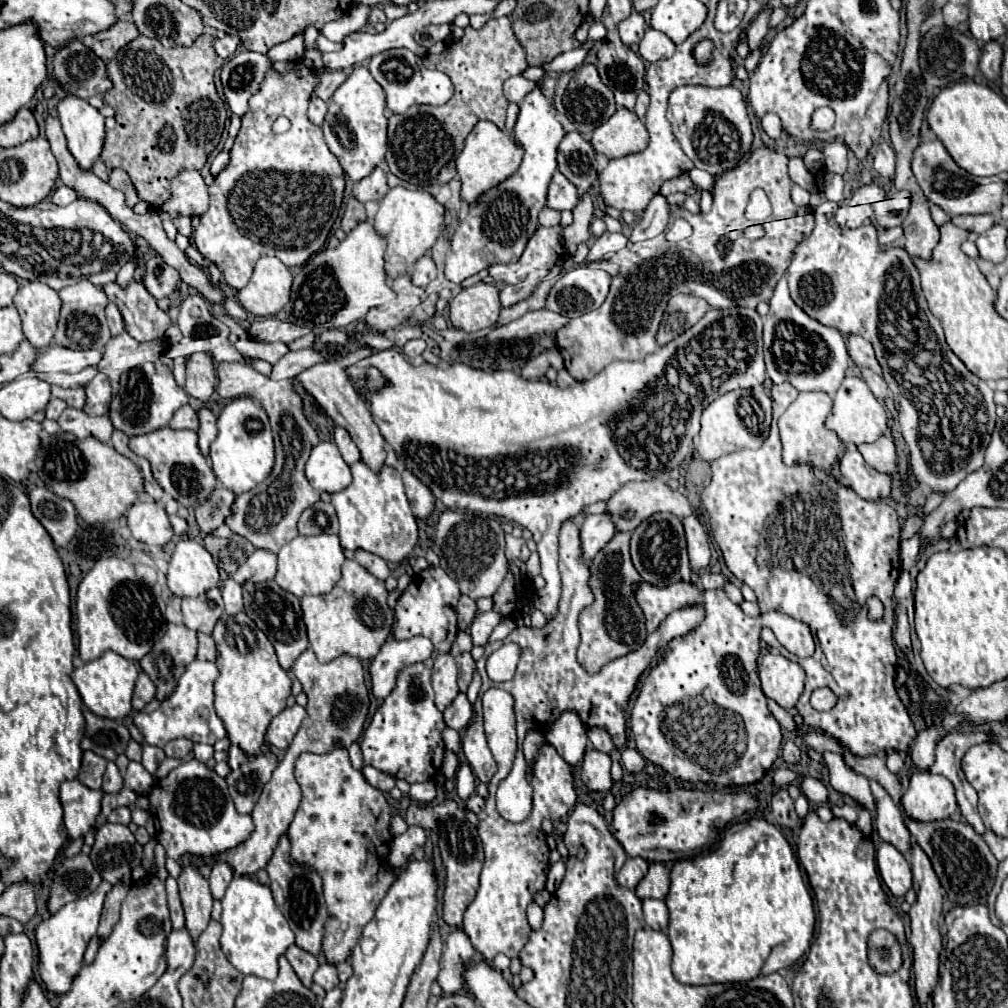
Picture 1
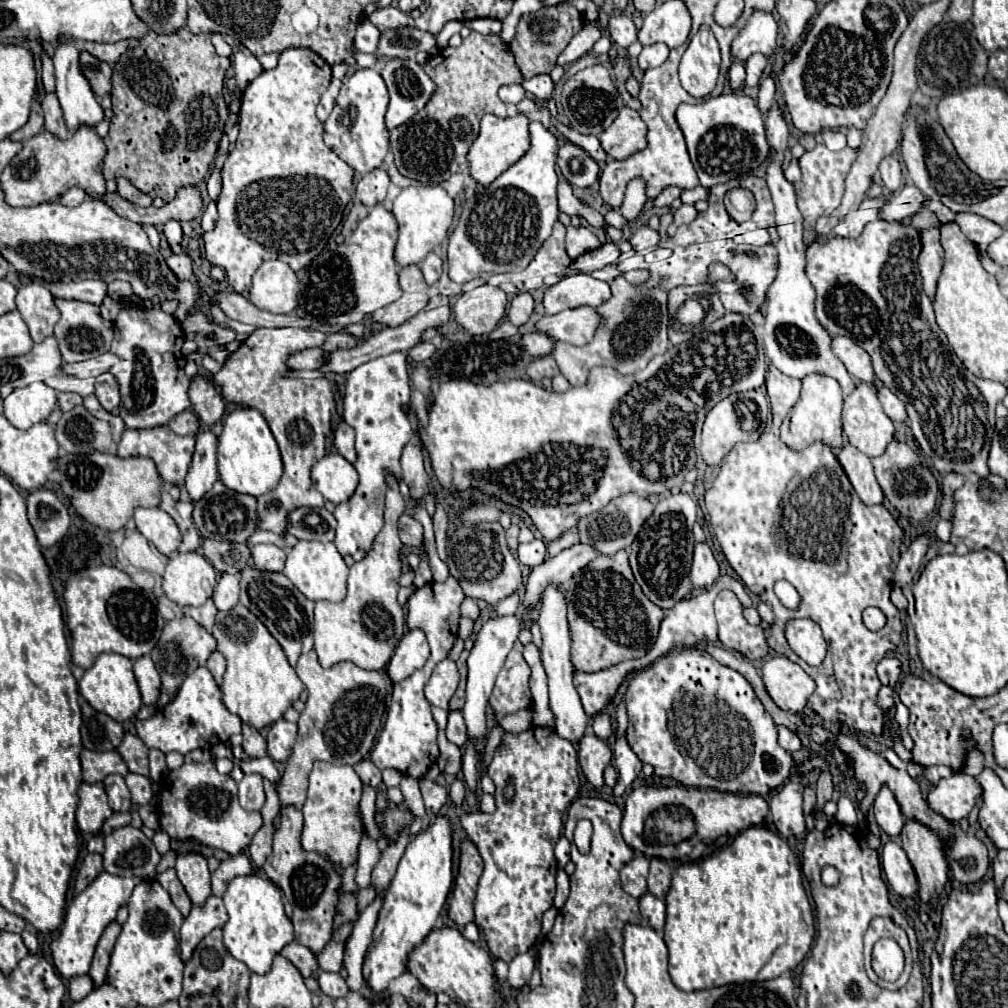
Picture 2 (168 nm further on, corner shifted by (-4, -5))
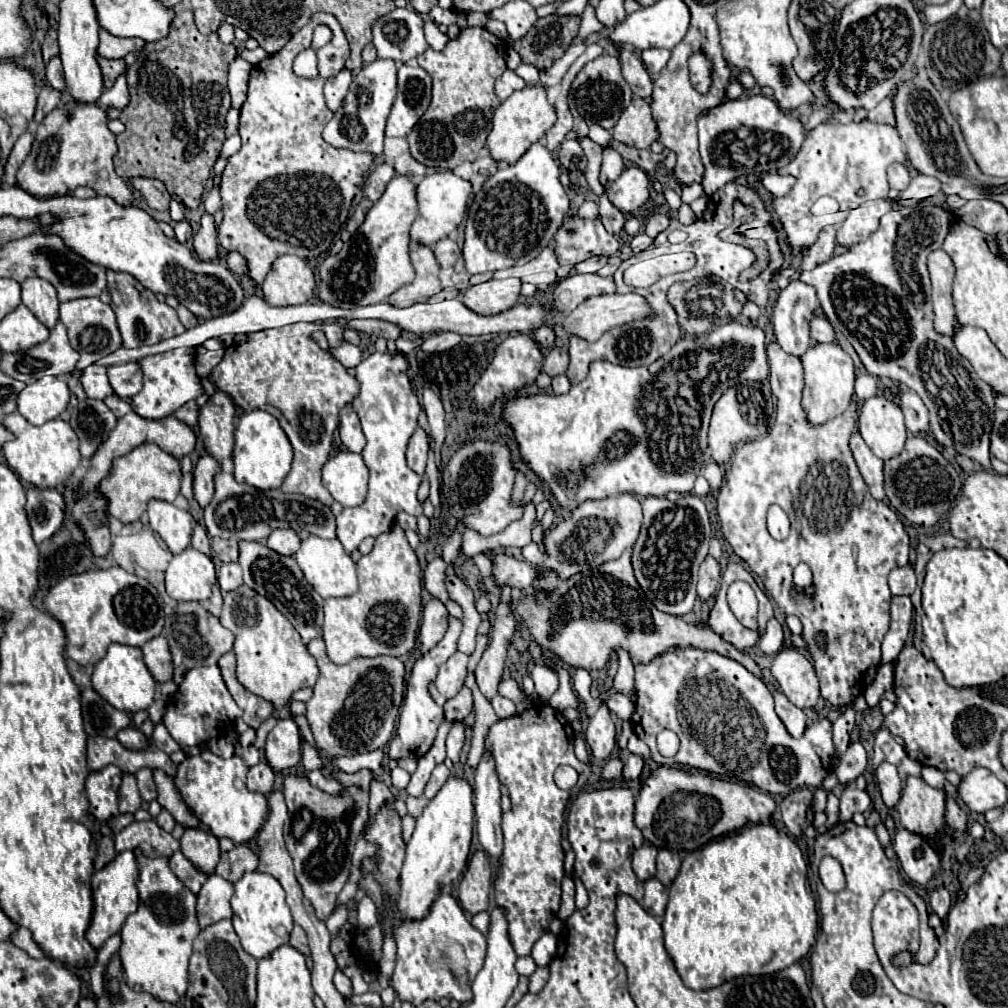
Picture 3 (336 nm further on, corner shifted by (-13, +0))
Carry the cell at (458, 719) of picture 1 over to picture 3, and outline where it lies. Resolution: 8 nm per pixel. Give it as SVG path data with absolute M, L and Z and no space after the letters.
M456 723L450 733L448 733L448 739L446 739L446 753L448 757L458 763L460 759L460 751L462 751L462 745L464 745L464 725L462 723Z

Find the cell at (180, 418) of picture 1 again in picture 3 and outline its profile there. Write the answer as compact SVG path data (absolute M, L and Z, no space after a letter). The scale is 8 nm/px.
M188 401L188 403L182 405L180 409L176 409L176 411L174 411L174 417L176 417L178 421L190 425L190 427L196 425L196 421L198 421L198 405L196 405L196 401Z

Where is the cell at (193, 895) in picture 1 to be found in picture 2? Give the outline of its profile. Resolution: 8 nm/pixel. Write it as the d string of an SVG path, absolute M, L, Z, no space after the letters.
M199 854L177 856L177 878L181 880L185 892L189 894L193 906L203 906L211 896L211 880L207 870L207 860Z

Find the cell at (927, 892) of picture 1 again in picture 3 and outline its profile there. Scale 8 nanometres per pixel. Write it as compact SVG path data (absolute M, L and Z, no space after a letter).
M908 777L896 805L902 827L918 835L930 837L940 845L944 793L930 787L922 777Z

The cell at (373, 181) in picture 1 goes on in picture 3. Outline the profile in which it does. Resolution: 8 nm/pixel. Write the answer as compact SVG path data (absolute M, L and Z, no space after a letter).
M378 163L378 165L372 169L372 173L370 173L368 181L366 181L366 187L364 187L366 197L368 197L372 203L376 203L378 197L384 193L388 181L390 181L394 175L396 175L396 171L394 171L394 167L392 167L390 163Z

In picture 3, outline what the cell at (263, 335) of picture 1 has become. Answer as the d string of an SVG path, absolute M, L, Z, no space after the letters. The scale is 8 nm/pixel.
M328 321L328 323L294 323L294 325L284 325L284 327L278 327L278 329L266 329L262 333L250 333L250 335L246 335L246 341L226 347L224 357L214 367L210 379L216 385L216 389L230 395L232 401L238 407L242 407L244 411L262 409L262 411L268 411L270 415L274 415L280 421L282 429L286 431L292 447L294 447L292 471L284 479L282 491L308 495L310 499L316 499L324 505L332 505L334 499L328 493L328 489L322 485L320 471L330 457L332 435L338 429L338 413L340 413L342 405L350 403L360 393L360 383L358 383L356 377L348 375L344 365L340 365L328 351L320 349L310 339L310 333L316 331L316 329L326 333L328 343L342 343L344 341L342 339L344 329L338 323L332 323L332 321Z

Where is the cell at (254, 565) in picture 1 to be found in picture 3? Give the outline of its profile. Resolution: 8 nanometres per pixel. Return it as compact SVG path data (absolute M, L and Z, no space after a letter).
M274 529L266 539L266 545L280 555L294 555L300 547L300 537L294 529Z

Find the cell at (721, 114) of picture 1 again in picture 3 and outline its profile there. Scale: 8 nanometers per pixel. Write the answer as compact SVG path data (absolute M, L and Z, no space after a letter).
M764 95L740 97L710 109L710 113L704 113L698 119L698 137L700 155L706 167L702 189L708 197L738 177L746 177L750 173L760 175L786 167L806 139L802 121L792 113L784 113L774 99Z

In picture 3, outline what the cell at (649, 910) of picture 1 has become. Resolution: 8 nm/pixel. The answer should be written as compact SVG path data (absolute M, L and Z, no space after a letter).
M656 877L648 879L648 881L644 883L642 907L644 907L650 915L662 919L662 915L664 915L664 911L666 911L666 903L668 903L668 891L666 891L666 887L664 887Z

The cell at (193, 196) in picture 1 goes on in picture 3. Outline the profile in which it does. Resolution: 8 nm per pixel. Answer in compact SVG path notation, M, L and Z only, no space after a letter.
M70 95L50 111L36 129L32 151L18 169L18 187L34 197L60 197L76 187L92 187L98 195L114 197L120 205L132 201L132 191L114 171L112 157L116 155L116 135L108 129L106 107L98 103L78 103Z

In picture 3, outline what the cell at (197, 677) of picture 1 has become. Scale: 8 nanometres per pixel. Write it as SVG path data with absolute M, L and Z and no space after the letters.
M210 665L210 667L192 667L190 671L184 673L176 695L166 705L166 715L162 723L166 725L168 733L180 743L180 747L186 749L214 737L224 737L230 729L234 729L234 721L240 715L242 709L236 705L230 691L226 689L218 665Z

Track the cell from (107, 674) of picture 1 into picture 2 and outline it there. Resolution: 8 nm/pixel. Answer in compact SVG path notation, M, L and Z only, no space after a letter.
M101 654L91 668L85 670L79 680L79 694L97 710L111 716L115 722L125 722L135 718L141 708L141 694L137 680L133 676L133 662L121 654Z

